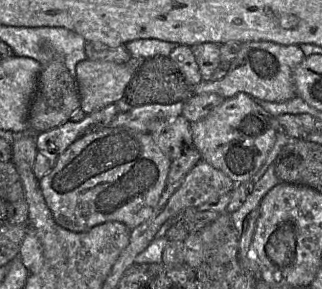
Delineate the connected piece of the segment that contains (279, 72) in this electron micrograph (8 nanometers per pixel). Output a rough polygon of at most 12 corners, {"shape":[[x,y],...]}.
{"shape":[[241,43],[228,73],[195,94],[296,97],[299,45]]}

